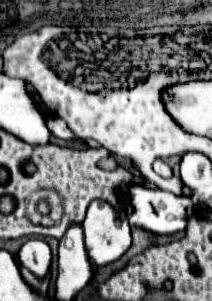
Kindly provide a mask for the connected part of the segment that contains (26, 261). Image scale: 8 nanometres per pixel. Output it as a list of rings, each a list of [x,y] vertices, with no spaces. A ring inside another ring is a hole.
[[[40,238],[26,240],[18,254],[20,254],[22,266],[32,270],[40,278],[46,276],[51,266],[52,252],[50,246],[44,240],[40,240]]]

